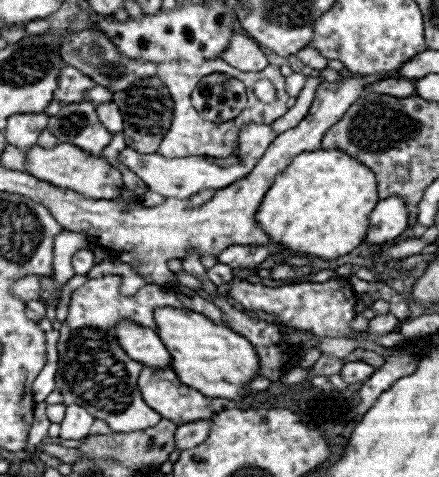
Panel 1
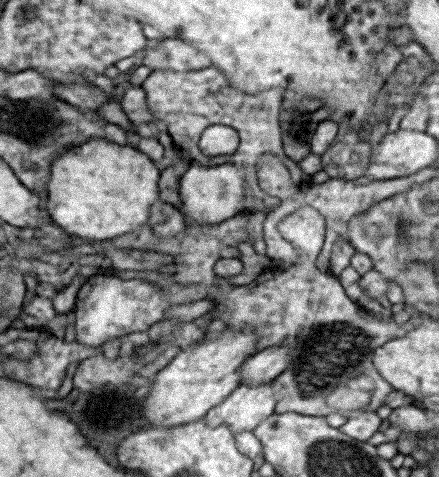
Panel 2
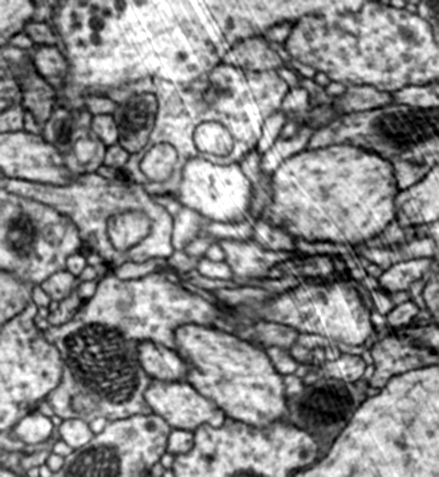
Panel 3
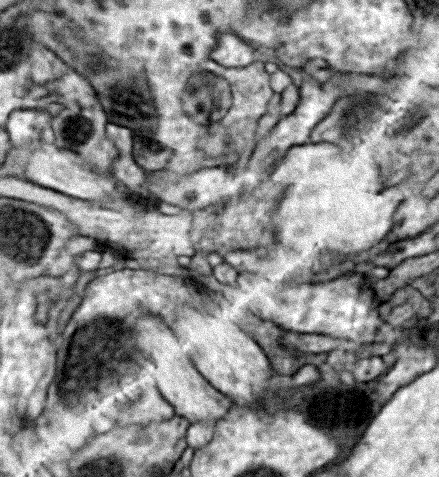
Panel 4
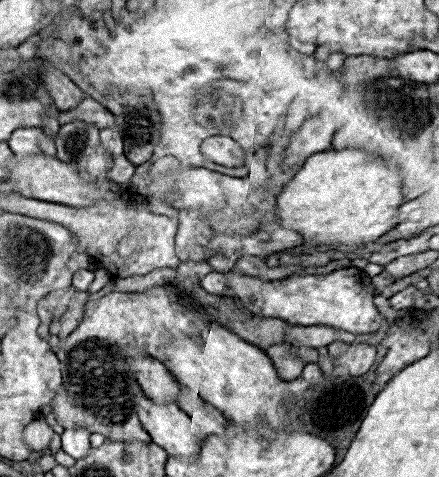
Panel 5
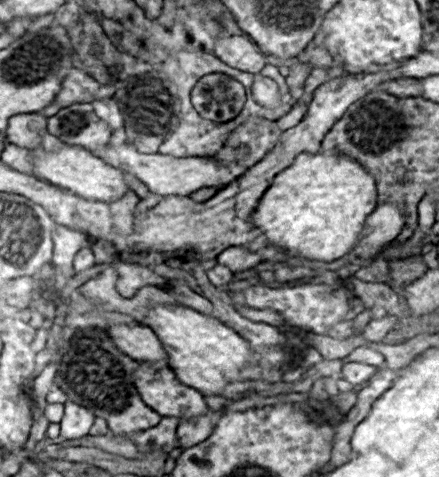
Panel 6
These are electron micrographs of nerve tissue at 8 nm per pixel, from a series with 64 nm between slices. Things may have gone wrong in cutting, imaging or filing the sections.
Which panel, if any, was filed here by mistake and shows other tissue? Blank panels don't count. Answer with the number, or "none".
none

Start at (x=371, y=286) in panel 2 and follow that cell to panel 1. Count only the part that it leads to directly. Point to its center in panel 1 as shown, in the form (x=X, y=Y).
(x=29, y=288)

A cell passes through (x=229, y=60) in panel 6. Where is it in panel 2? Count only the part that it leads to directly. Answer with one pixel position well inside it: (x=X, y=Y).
(x=171, y=55)

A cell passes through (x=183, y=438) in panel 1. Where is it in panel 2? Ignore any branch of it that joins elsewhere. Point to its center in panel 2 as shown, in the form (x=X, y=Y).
(x=244, y=444)

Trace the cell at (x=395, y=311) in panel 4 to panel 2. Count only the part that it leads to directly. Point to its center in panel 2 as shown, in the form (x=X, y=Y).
(x=41, y=308)

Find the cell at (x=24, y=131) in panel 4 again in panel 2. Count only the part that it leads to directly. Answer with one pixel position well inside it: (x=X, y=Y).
(x=418, y=113)

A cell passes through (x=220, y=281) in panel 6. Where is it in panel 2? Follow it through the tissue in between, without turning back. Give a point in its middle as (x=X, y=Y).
(x=229, y=268)

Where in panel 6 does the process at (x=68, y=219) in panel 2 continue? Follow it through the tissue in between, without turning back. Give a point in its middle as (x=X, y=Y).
(x=316, y=209)

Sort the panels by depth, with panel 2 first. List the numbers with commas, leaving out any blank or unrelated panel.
2, 3, 5, 4, 1, 6

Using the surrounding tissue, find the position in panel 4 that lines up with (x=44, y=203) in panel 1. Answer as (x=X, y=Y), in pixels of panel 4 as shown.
(x=49, y=210)

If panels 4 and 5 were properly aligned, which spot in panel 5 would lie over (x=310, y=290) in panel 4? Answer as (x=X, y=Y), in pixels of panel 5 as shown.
(x=312, y=281)

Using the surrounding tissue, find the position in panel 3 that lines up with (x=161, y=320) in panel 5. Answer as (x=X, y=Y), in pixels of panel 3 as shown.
(x=158, y=304)

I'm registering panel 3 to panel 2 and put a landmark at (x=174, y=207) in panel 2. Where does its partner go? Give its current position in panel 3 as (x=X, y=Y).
(x=262, y=213)

